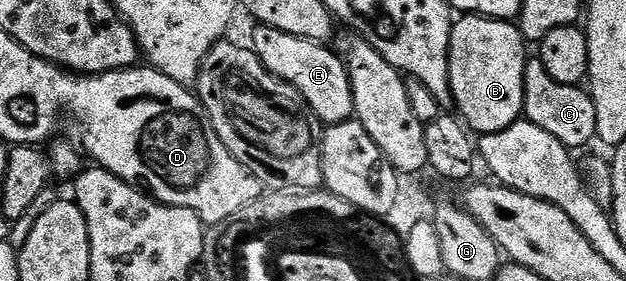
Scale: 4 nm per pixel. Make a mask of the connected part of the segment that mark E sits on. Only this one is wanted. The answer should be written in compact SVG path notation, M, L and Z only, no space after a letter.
M258 25L255 30L252 42L255 55L264 63L269 73L284 79L289 85L294 85L296 91L304 95L310 112L323 126L339 125L354 117L354 92L350 72L346 70L345 60L339 54L337 57L329 49L329 44L288 35L267 25Z

